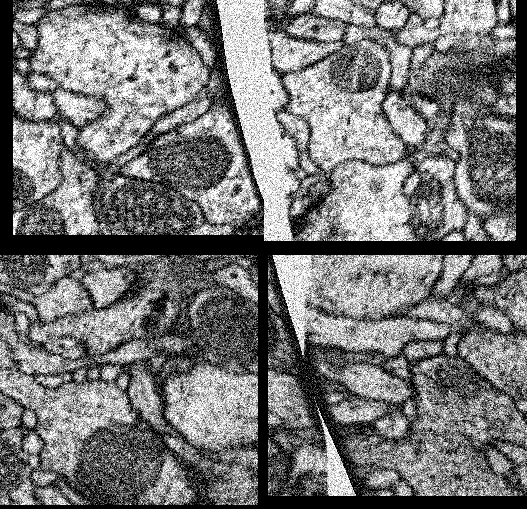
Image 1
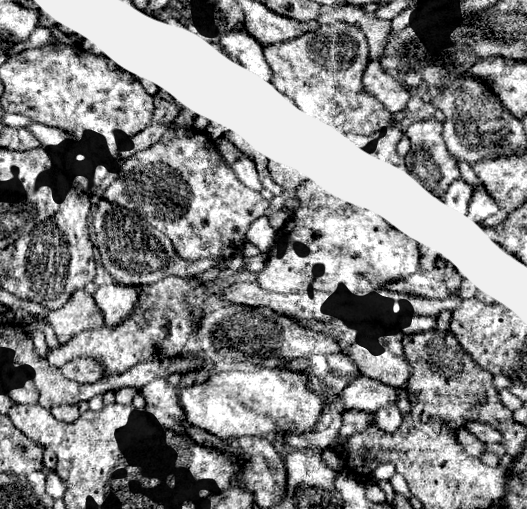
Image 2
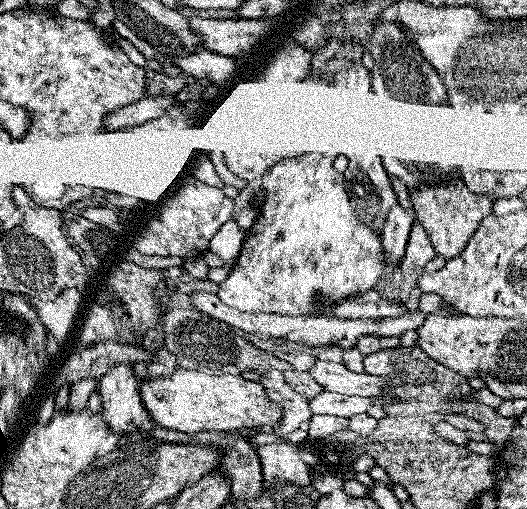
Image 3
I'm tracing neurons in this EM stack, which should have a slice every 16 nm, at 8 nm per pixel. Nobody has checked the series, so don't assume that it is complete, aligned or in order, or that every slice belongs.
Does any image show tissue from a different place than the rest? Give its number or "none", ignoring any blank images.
none

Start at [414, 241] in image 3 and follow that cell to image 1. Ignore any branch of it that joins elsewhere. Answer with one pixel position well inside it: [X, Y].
[486, 261]

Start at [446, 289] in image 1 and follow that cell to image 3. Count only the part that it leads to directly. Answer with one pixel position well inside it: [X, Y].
[395, 236]

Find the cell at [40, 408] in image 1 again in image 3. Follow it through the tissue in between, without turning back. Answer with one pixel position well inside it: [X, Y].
[66, 485]

